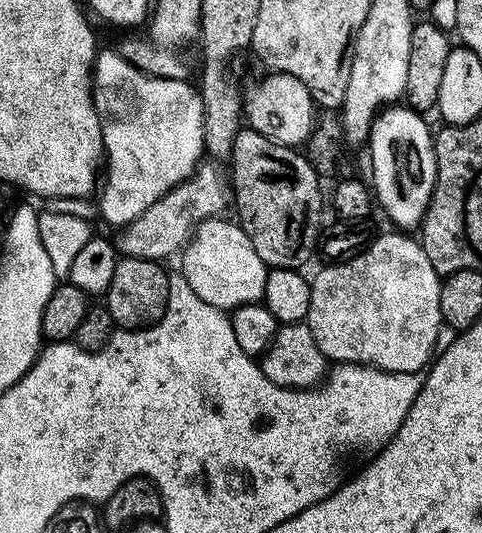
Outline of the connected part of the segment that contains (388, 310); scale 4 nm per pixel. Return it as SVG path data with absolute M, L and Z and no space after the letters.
M391 230L388 234L378 235L357 256L349 258L348 261L326 264L316 276L313 275L310 284L309 310L306 317L306 325L316 340L317 347L324 352L326 358L336 364L352 362L358 365L374 366L378 370L392 371L393 374L419 373L432 358L432 353L437 347L439 328L443 325L440 316L440 288L441 275L438 275L432 262L428 259L421 243L411 235Z

